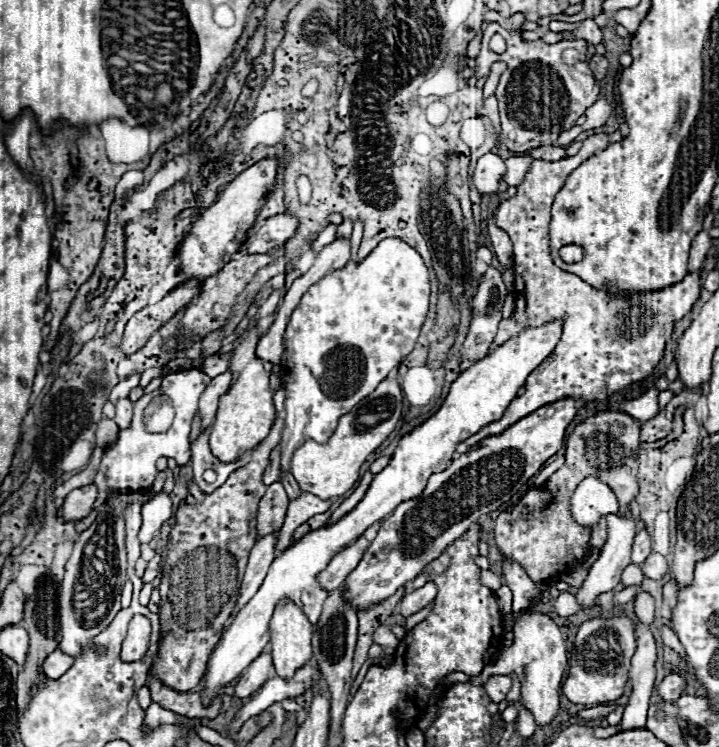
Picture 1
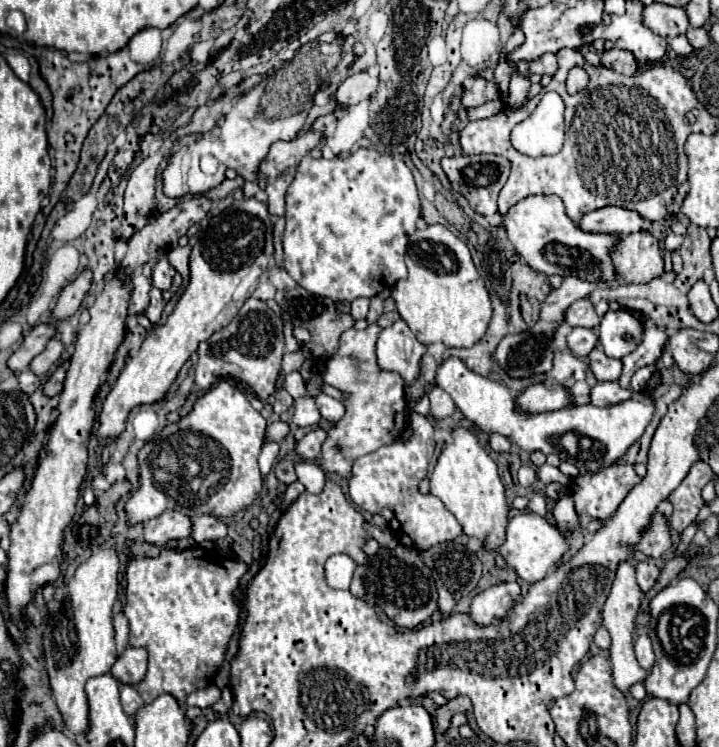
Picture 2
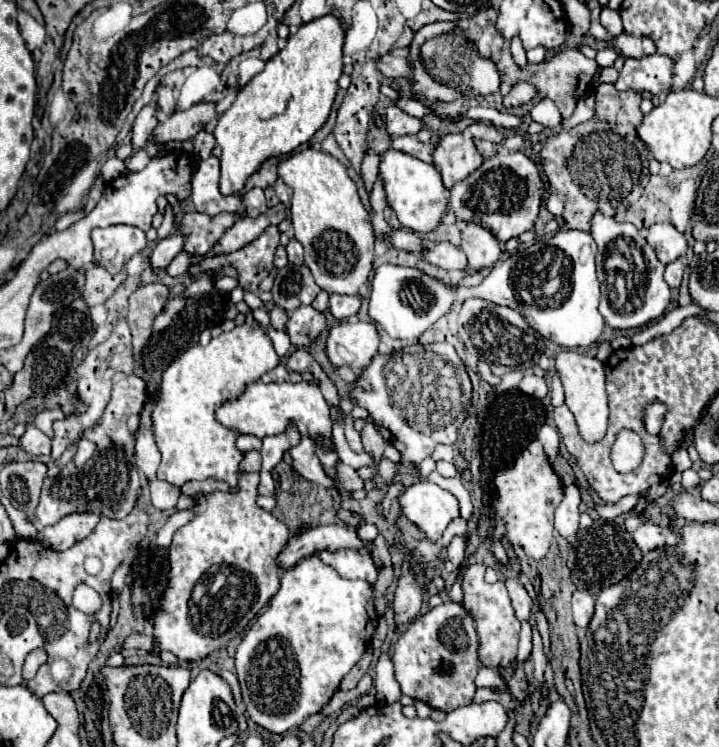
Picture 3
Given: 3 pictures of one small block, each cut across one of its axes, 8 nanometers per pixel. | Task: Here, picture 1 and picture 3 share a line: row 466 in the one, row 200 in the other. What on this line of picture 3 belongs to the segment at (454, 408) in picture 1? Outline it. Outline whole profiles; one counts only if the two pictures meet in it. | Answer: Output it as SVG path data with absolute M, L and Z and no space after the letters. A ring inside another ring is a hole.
M394 148L382 152L380 158L382 160L378 166L378 174L384 182L386 204L394 210L400 224L404 228L418 230L418 232L434 230L440 224L440 220L446 212L446 204L448 204L448 194L442 184L440 172L432 164L426 164L426 162L422 162L410 154L398 152Z

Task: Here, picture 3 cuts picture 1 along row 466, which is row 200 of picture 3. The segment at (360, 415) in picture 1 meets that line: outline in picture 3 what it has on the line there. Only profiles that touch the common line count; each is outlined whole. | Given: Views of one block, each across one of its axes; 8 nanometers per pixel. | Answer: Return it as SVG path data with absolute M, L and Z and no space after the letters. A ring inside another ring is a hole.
M306 148L278 162L278 178L282 178L294 190L290 202L294 238L304 246L304 262L312 270L316 284L330 294L358 294L358 290L368 284L372 274L374 230L372 224L366 220L368 212L364 210L356 184L348 176L346 168L330 154L316 148Z

